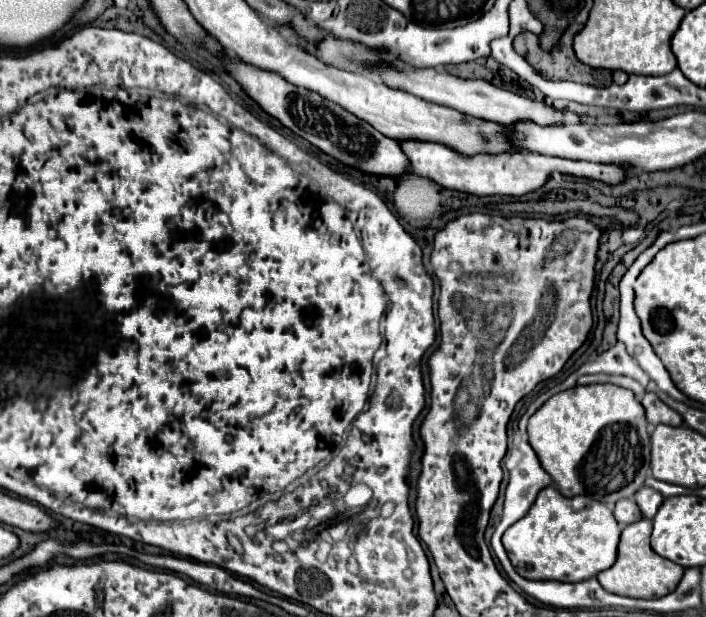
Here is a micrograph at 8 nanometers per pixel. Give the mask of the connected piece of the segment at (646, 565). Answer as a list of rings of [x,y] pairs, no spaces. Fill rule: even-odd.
[[[641,518],[639,522],[633,522],[623,528],[617,562],[611,568],[597,574],[597,580],[607,592],[629,596],[629,598],[661,598],[667,592],[673,592],[673,588],[677,588],[683,576],[683,568],[653,552],[653,548],[649,546],[651,530],[653,530],[653,524],[647,518]]]

